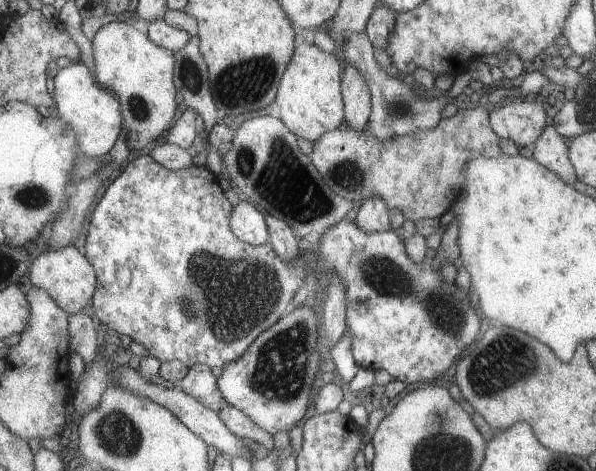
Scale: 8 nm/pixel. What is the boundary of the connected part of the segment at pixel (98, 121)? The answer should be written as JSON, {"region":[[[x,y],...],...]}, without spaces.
{"region":[[[73,61],[68,67],[59,68],[50,83],[54,114],[61,117],[78,137],[82,157],[105,157],[119,135],[122,123],[118,98],[94,80],[81,61]]]}

